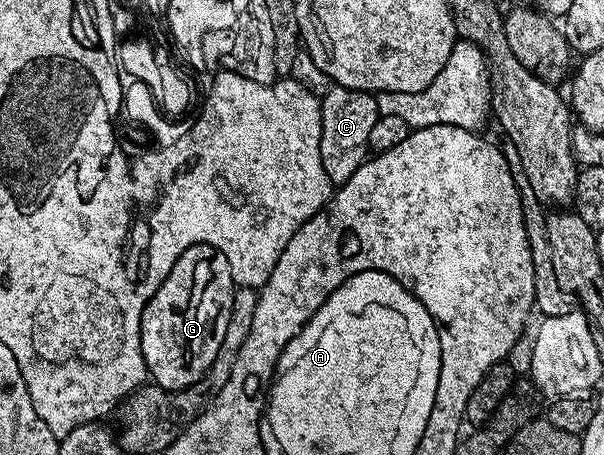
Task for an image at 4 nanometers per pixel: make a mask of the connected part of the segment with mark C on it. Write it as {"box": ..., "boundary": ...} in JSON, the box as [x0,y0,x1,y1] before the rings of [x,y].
{"box":[321,84,381,186],"boundary":[[[332,84],[321,97],[321,163],[332,186],[344,185],[369,156],[367,144],[373,123],[381,116],[376,94]]]}

